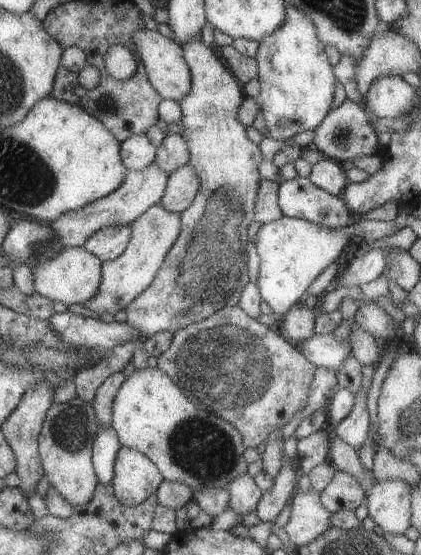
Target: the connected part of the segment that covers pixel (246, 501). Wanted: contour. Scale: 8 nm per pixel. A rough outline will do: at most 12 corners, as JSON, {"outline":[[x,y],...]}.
{"outline":[[247,472],[226,489],[229,509],[240,516],[256,511],[263,495]]}

